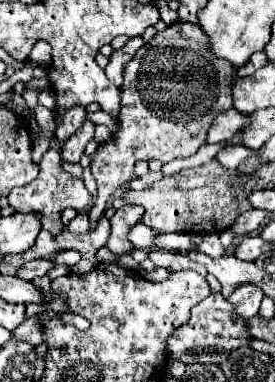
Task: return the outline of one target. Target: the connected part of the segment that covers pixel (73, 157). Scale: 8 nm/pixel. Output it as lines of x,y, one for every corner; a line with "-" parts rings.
84,121
82,127
62,145
62,157
66,161
70,161
70,163
78,163
80,161
80,157
84,155
86,143
94,137
94,127
96,127
94,123

